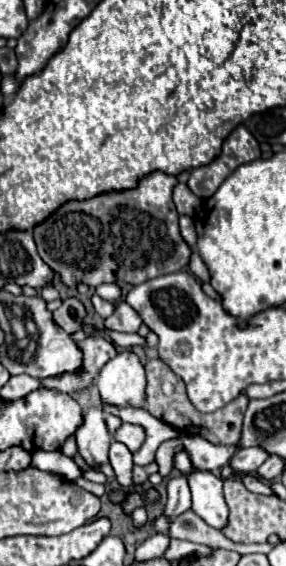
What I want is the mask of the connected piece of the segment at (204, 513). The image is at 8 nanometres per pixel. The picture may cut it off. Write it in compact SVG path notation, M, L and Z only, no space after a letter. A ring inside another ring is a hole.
M180 448L174 452L174 468L188 478L192 492L192 510L214 528L222 528L228 520L228 506L222 496L222 480L208 470L196 470L190 454Z

